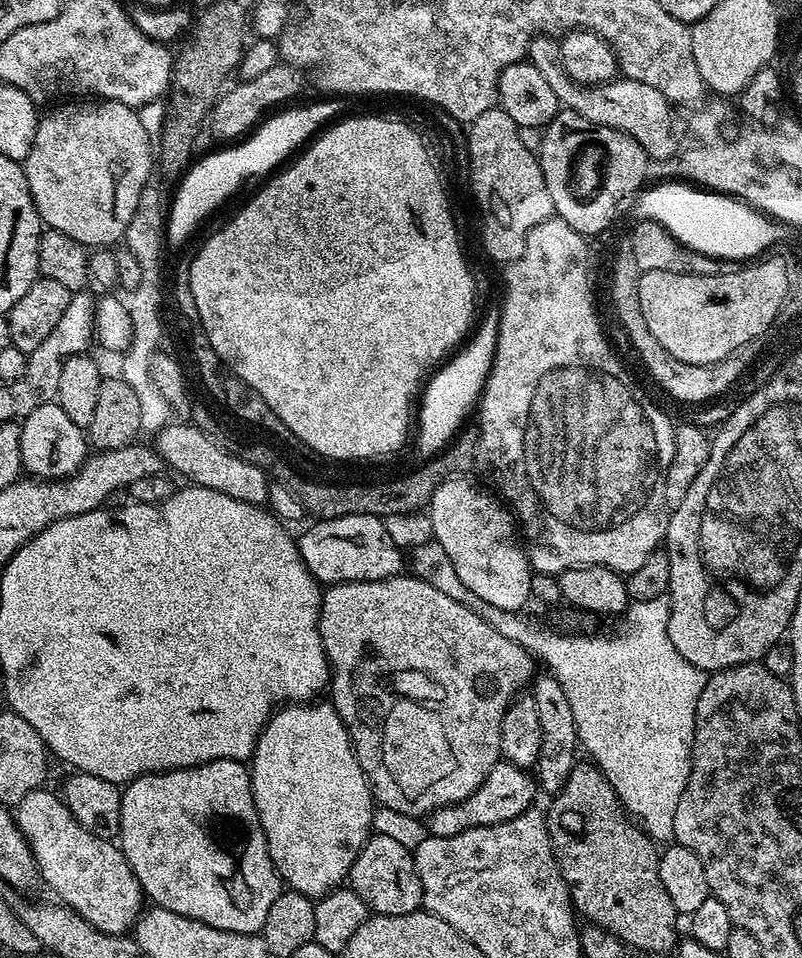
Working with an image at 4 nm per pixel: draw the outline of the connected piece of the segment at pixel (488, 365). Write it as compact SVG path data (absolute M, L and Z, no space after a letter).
M495 323L482 325L477 330L476 337L474 332L471 339L427 381L420 400L422 408L418 426L418 444L424 452L423 455L430 456L446 448L463 427L461 424L470 408L473 409L479 401L484 385L487 384L488 374L492 370L492 358L496 355L497 331Z

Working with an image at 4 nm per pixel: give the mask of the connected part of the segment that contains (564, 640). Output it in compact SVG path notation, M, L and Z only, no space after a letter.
M434 538L417 548L411 549L411 575L420 580L430 582L434 590L442 590L442 594L454 598L454 602L462 602L478 618L482 618L498 634L506 634L506 638L518 641L528 649L545 669L555 676L573 710L574 722L579 736L579 743L589 752L591 763L604 771L604 777L616 792L616 797L624 805L625 813L635 818L645 832L657 842L668 842L673 839L674 810L678 810L678 798L682 798L682 790L686 790L686 782L692 769L692 743L694 742L694 714L698 706L698 698L706 686L708 676L701 668L695 668L678 650L674 650L674 642L670 642L670 614L672 603L667 595L649 600L633 600L628 605L626 619L628 629L617 636L567 636L564 632L555 632L552 628L531 628L514 612L507 612L498 606L490 606L478 598L458 578L458 570L446 550Z

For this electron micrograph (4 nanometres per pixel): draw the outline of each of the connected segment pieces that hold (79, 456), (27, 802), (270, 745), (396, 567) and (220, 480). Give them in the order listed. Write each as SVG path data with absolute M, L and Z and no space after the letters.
M55 402L38 406L38 410L25 416L22 421L20 437L22 438L24 472L29 477L41 480L63 480L65 476L72 476L83 466L90 452L90 444L86 439L85 429L79 428L74 422L70 422L70 418L66 418L66 410L62 410L59 404Z
M38 787L28 792L14 808L15 822L32 848L39 877L56 891L59 903L90 922L90 926L115 936L127 933L140 919L146 904L144 889L130 862L113 841L98 838L83 828L57 793L55 796L44 791Z
M292 702L272 713L250 757L252 797L266 834L270 858L291 891L313 898L327 896L348 880L348 871L373 831L374 797L358 762L344 720L331 703Z
M347 515L343 518L319 520L297 539L304 565L315 579L326 586L346 581L380 581L402 571L403 549L390 536L383 517Z
M169 422L155 433L154 450L161 461L173 468L173 473L181 472L185 481L202 488L213 488L218 494L226 494L238 502L267 505L270 479L267 473L256 465L244 461L235 451L227 452L223 443L212 440L191 422Z

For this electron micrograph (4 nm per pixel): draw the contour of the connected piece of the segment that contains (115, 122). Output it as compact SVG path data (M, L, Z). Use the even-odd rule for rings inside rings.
M99 98L91 102L64 102L48 111L52 110L39 117L30 154L22 161L24 177L41 221L83 246L97 243L96 232L123 234L134 215L139 195L154 174L154 144L139 120L139 111L117 100Z

